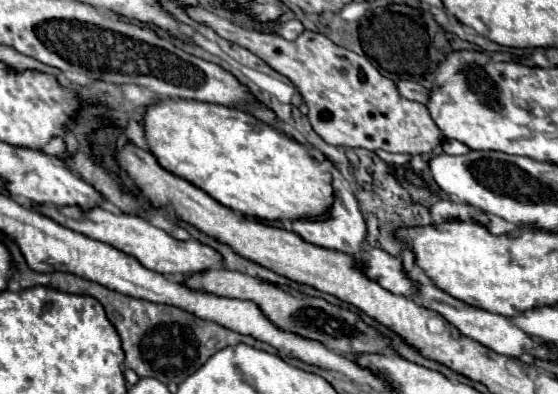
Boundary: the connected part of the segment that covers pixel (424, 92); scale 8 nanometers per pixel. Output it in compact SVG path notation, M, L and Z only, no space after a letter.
M398 81L398 91L406 99L412 99L418 103L428 103L428 99L430 99L430 87L422 85L418 81Z

